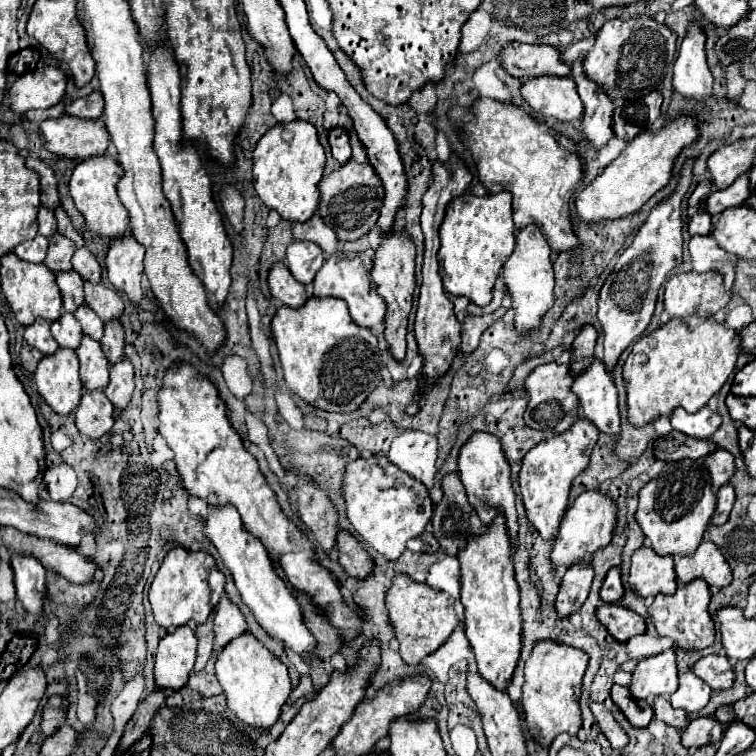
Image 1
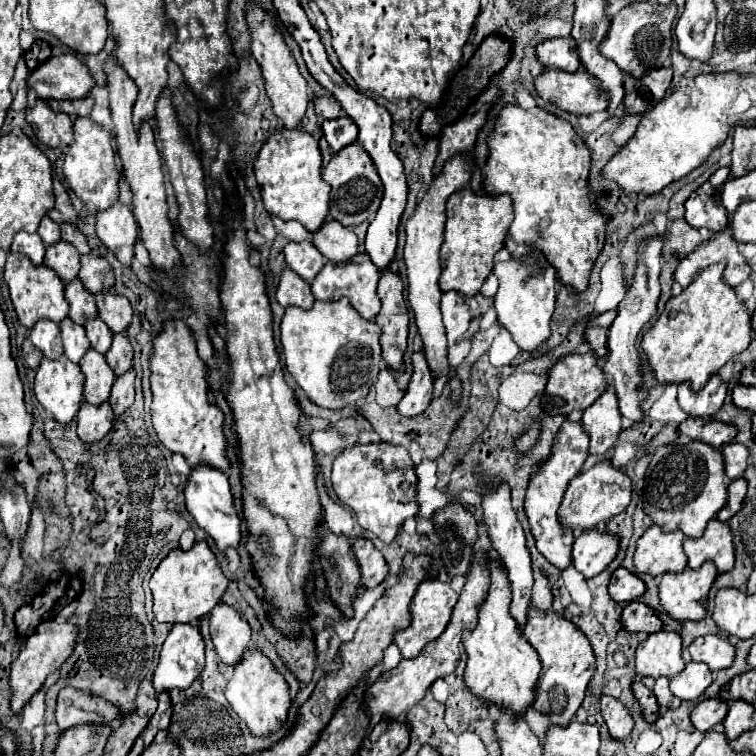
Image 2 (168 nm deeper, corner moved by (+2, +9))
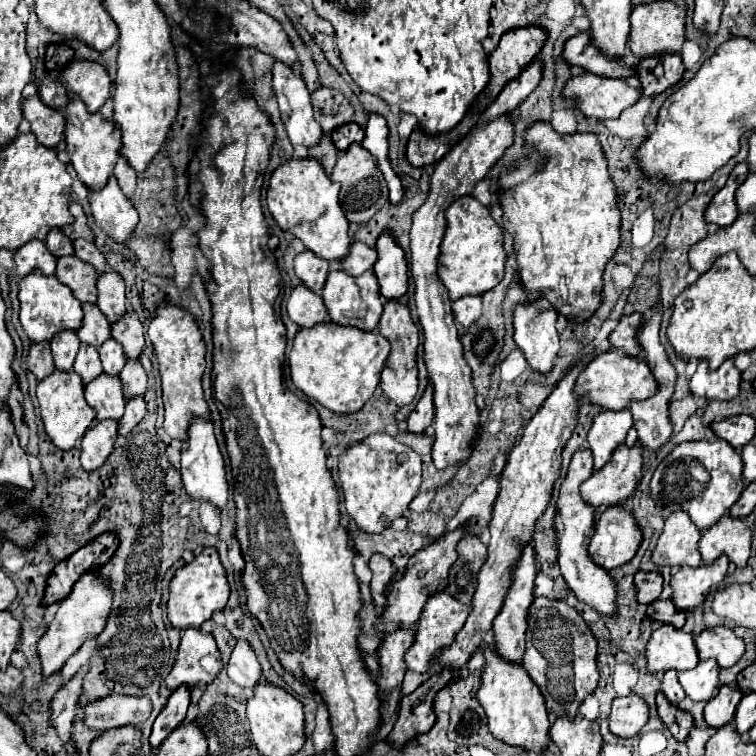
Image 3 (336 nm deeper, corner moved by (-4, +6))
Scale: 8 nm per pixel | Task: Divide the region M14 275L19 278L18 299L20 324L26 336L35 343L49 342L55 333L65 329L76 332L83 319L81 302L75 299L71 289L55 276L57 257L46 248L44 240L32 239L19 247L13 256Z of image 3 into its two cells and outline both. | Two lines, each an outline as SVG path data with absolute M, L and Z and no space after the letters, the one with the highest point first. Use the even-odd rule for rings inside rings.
M32 239L19 247L13 256L14 275L25 277L34 269L44 275L55 275L57 257L46 248L44 240Z
M34 269L25 277L19 278L18 287L20 324L32 342L49 342L59 331L71 329L76 332L80 329L83 319L81 302L74 298L71 289L55 275L44 275Z

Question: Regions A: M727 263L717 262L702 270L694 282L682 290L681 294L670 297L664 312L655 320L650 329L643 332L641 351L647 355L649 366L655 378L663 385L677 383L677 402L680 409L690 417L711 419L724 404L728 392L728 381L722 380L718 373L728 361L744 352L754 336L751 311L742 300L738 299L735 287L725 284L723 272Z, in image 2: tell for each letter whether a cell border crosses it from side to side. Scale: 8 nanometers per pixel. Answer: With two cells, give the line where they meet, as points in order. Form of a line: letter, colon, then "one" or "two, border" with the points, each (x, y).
A: two, border (717, 373), (714, 373), (700, 389), (693, 389), (686, 381), (682, 381), (679, 385)

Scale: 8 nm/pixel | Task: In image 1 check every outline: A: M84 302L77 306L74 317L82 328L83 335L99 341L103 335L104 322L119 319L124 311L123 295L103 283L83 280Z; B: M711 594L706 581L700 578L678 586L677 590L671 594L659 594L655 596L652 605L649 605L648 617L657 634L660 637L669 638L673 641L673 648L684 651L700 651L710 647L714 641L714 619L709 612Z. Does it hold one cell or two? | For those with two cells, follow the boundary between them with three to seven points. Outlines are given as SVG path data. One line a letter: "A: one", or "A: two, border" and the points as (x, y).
A: two, border (85, 305), (94, 313), (103, 322)
B: one

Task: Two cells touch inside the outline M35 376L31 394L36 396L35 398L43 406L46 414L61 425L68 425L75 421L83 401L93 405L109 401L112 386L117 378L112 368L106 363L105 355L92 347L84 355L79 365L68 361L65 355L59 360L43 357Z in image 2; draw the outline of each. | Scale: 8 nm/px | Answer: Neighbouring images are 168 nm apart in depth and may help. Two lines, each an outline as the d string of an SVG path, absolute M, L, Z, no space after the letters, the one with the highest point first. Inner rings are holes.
M90 347L79 366L85 378L83 401L93 405L109 401L117 376L106 363L105 355Z
M65 355L59 360L50 360L43 357L35 376L31 394L36 396L35 398L43 406L46 414L53 417L53 420L61 425L68 425L75 421L76 414L83 404L85 378L80 366L68 361Z

